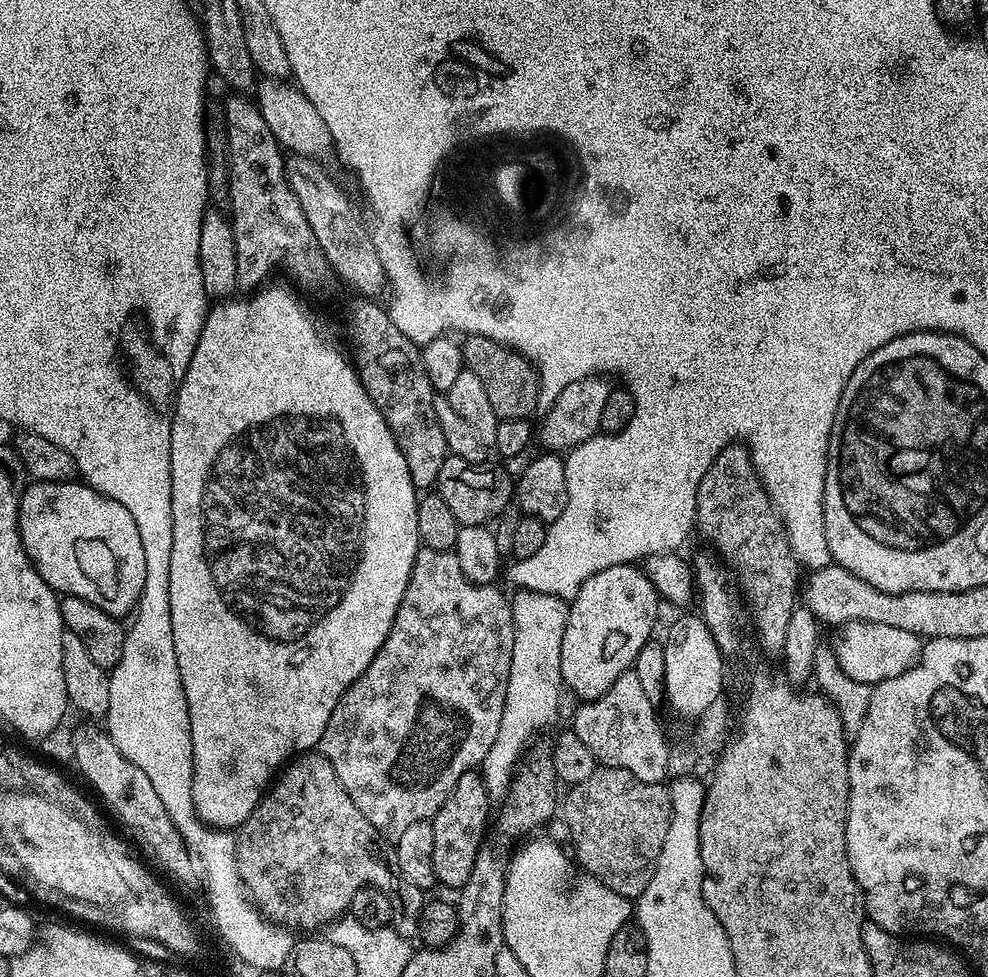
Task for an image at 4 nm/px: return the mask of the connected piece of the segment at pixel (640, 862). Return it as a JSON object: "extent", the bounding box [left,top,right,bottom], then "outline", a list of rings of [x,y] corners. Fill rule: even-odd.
{"extent":[562,766,672,898],"outline":[[[597,766],[594,774],[586,778],[586,782],[578,782],[567,789],[568,797],[562,800],[562,816],[568,823],[568,832],[576,843],[575,859],[585,873],[595,876],[614,894],[622,894],[629,898],[638,898],[646,886],[650,886],[650,878],[654,878],[654,870],[658,866],[658,858],[662,854],[662,846],[666,846],[666,833],[670,831],[672,817],[672,793],[664,784],[642,782],[642,778],[634,778],[630,770]]]}

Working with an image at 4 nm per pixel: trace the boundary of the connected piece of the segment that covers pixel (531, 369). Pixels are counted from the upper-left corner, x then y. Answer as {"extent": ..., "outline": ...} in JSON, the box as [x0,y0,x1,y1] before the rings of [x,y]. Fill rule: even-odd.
{"extent":[462,335,540,421],"outline":[[[469,335],[462,347],[465,369],[478,374],[478,379],[482,381],[482,386],[490,397],[490,406],[494,406],[497,421],[526,420],[537,411],[540,375],[536,373],[536,365],[531,364],[521,352],[515,352],[485,336]]]}

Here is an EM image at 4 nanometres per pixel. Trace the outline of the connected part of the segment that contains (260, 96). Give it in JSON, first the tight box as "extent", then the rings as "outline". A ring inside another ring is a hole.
{"extent":[254,78,335,160],"outline":[[[264,78],[259,81],[258,87],[255,89],[254,100],[259,107],[262,118],[266,118],[266,126],[270,126],[270,134],[274,134],[281,149],[317,160],[331,157],[335,144],[329,127],[326,126],[321,112],[306,98],[299,87],[282,80]]]}

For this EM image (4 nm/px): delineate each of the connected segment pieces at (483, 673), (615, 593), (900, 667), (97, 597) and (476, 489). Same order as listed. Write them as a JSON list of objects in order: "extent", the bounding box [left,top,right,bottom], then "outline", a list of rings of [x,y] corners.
[{"extent":[318,546,514,842],"outline":[[[423,546],[414,558],[414,566],[410,570],[410,582],[406,582],[406,594],[402,594],[402,602],[398,606],[398,614],[394,614],[394,626],[390,626],[390,634],[386,634],[386,642],[374,654],[374,662],[366,666],[366,670],[352,683],[340,697],[338,706],[330,712],[330,722],[326,722],[326,730],[322,730],[322,738],[318,751],[334,766],[334,774],[338,774],[338,782],[354,798],[354,806],[362,810],[366,822],[374,826],[380,835],[395,842],[414,822],[431,821],[434,814],[446,802],[450,790],[462,778],[462,774],[479,769],[484,763],[486,754],[490,754],[490,746],[494,746],[494,738],[498,738],[498,725],[502,722],[502,706],[506,702],[506,682],[510,678],[510,658],[514,658],[514,618],[509,597],[499,592],[499,587],[491,584],[475,584],[462,574],[462,566],[458,566],[455,551],[443,552],[430,550]]]},{"extent":[562,564,662,702],"outline":[[[615,564],[606,570],[598,570],[598,574],[586,578],[586,582],[580,587],[578,594],[572,597],[568,605],[568,625],[566,626],[566,634],[562,634],[562,678],[564,679],[564,688],[567,691],[572,691],[576,696],[581,696],[579,699],[584,702],[596,700],[602,694],[606,694],[606,690],[610,690],[610,686],[614,686],[616,679],[635,665],[638,654],[644,649],[646,642],[653,639],[652,627],[656,624],[656,615],[659,614],[660,607],[662,607],[662,601],[656,594],[656,587],[652,585],[652,580],[648,577],[647,571],[636,564]]]},{"extent":[834,622,922,685],"outline":[[[850,622],[839,629],[834,643],[834,651],[838,658],[838,666],[854,678],[854,682],[863,684],[877,685],[883,680],[898,678],[898,674],[906,674],[920,661],[920,650],[922,647],[921,637],[910,634],[910,630],[898,630],[898,626],[881,626],[879,622]]]},{"extent":[18,480,146,618],"outline":[[[42,480],[29,483],[21,494],[18,526],[30,562],[53,592],[86,598],[86,602],[94,602],[94,606],[117,618],[127,617],[135,609],[146,582],[146,550],[142,550],[138,526],[126,506],[106,498],[83,482]]]},{"extent":[434,454,514,526],"outline":[[[449,454],[442,462],[442,470],[438,470],[434,492],[442,498],[442,502],[446,502],[446,506],[450,506],[454,518],[458,518],[461,526],[488,524],[513,503],[514,480],[508,477],[506,469],[495,468],[492,462],[471,464]]]}]

